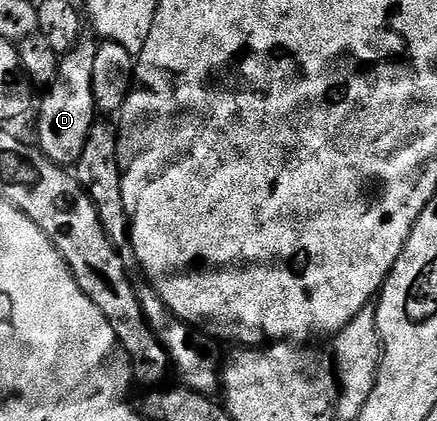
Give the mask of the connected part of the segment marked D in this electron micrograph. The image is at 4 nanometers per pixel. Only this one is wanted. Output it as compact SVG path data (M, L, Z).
M85 33L67 53L60 56L58 73L54 81L43 92L44 100L39 100L40 140L38 146L51 163L74 165L82 157L82 145L90 137L92 124L97 122L98 112L94 101L94 53L97 40Z

